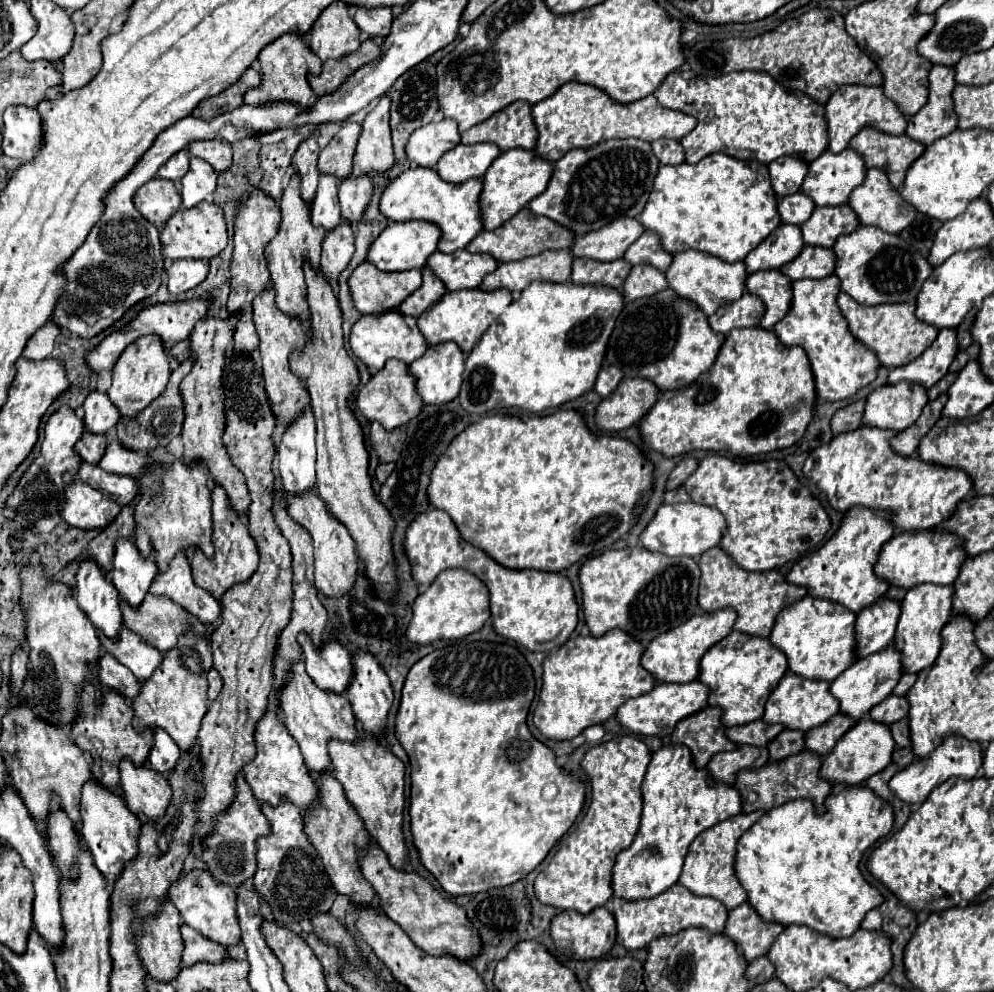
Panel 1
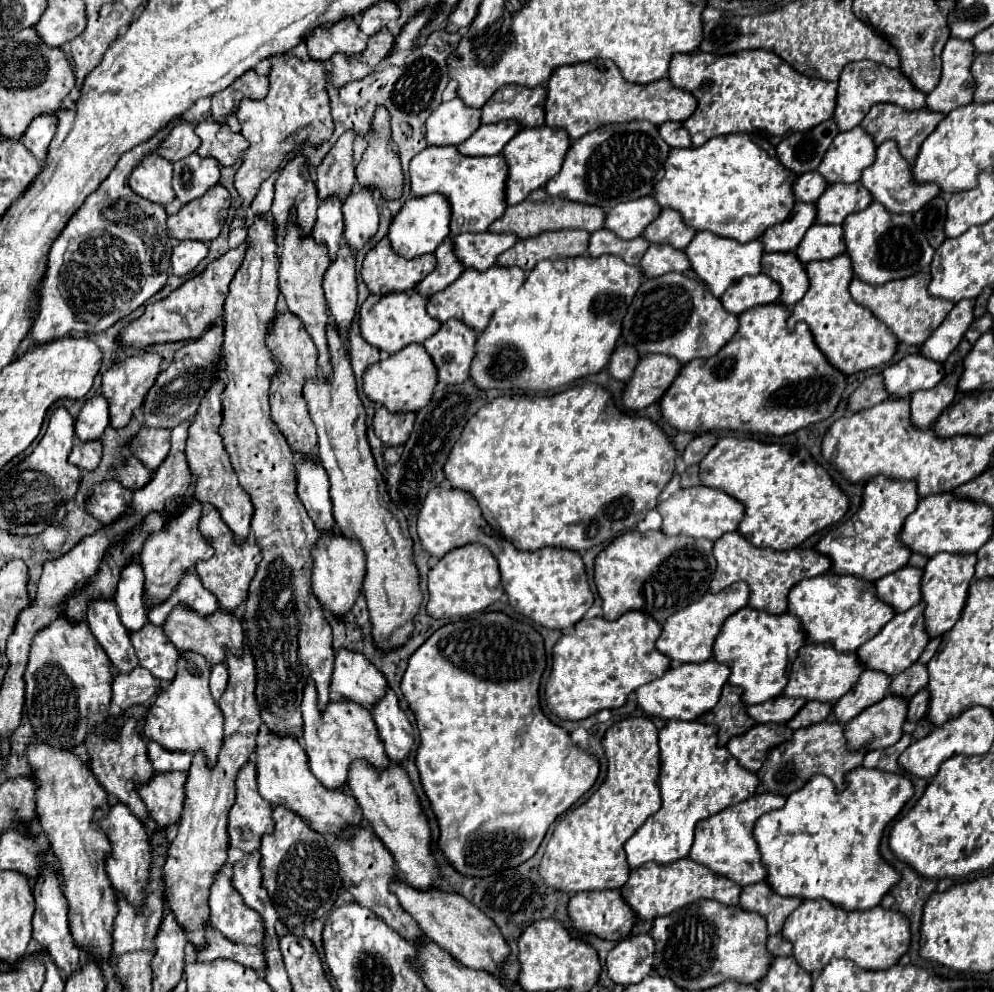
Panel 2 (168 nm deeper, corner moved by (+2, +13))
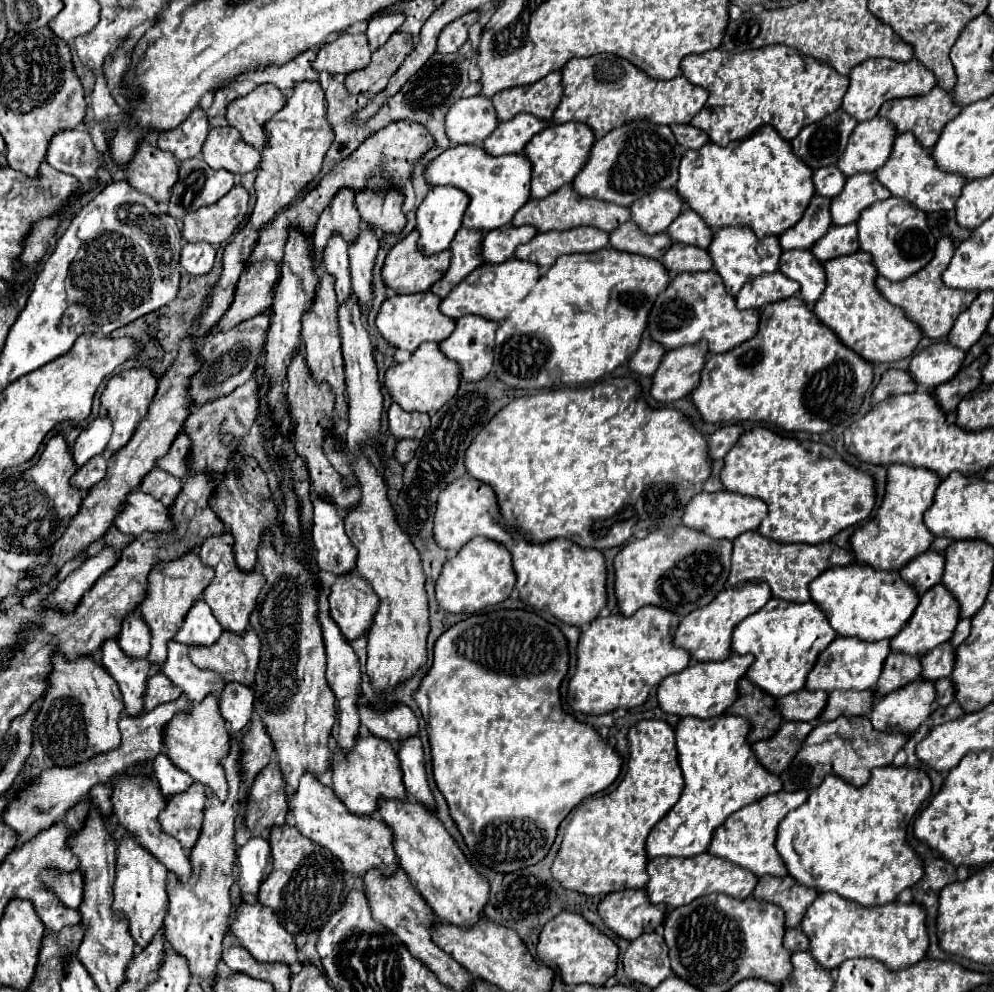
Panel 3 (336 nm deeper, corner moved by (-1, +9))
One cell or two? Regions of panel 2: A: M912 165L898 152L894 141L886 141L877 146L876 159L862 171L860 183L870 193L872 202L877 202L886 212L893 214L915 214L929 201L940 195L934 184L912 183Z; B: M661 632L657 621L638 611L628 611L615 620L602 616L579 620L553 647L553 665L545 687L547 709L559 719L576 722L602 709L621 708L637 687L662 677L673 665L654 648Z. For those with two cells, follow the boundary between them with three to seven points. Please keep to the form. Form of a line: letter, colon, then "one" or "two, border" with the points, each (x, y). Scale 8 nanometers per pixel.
A: one
B: one

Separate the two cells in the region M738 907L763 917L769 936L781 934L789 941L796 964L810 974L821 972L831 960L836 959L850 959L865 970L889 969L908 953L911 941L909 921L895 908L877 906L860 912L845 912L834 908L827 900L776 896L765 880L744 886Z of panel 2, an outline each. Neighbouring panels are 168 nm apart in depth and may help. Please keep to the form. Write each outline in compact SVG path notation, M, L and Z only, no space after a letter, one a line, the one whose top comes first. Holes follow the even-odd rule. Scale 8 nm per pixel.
M763 880L741 889L738 907L745 912L758 913L766 921L766 932L775 936L780 934L786 919L801 903L799 897L776 896Z
M802 900L783 924L781 936L791 943L792 956L807 973L821 972L831 960L850 959L865 970L885 970L908 953L909 921L895 908L872 907L860 912L834 908L827 900Z

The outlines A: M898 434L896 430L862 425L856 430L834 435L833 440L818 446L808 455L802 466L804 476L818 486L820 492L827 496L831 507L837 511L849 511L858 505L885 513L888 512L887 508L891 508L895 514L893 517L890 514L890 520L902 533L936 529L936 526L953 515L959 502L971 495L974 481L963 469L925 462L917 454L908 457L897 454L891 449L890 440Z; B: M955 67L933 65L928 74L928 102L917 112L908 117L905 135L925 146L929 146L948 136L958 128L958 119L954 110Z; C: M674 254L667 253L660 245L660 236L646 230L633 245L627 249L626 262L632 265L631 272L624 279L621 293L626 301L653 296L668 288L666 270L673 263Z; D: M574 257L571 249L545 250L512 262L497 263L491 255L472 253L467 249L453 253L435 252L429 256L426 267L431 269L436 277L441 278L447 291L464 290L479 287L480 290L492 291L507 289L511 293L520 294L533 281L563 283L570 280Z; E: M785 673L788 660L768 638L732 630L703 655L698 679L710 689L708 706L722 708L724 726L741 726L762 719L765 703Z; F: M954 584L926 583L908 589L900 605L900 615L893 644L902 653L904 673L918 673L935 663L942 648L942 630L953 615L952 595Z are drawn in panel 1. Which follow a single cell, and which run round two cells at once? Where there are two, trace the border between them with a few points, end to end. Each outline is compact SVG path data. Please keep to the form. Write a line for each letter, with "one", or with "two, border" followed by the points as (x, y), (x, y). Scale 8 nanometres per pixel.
A: one
B: one
C: two, border (632, 265), (650, 263), (665, 272)
D: two, border (498, 263), (497, 267), (490, 271), (480, 281), (478, 286)
E: one
F: one

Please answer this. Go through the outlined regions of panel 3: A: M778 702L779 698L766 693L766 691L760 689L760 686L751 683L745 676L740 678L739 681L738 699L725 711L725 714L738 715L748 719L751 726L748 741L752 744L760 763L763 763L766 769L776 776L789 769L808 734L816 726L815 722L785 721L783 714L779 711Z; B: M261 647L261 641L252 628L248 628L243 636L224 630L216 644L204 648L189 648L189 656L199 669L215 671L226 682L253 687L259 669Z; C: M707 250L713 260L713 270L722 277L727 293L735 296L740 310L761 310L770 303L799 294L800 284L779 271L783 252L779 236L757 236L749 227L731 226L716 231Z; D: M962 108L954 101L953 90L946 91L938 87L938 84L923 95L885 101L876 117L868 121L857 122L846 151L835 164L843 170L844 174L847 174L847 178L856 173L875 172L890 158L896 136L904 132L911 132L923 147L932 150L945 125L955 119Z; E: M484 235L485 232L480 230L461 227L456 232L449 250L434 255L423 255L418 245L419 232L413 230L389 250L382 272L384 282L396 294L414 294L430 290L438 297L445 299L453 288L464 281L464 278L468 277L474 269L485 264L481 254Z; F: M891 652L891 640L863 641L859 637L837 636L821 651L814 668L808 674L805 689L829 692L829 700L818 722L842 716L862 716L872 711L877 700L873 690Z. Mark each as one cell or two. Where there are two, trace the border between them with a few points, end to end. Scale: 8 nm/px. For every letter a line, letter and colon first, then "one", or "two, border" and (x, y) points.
A: two, border (785, 721), (774, 736), (758, 740), (752, 744)
B: one
C: two, border (778, 271), (766, 272), (752, 278), (734, 295)
D: two, border (878, 115), (884, 116), (899, 133)
E: two, border (449, 249), (451, 253), (449, 267), (443, 277), (430, 289)
F: two, border (872, 688), (868, 687), (860, 691), (855, 689), (837, 689), (829, 692)

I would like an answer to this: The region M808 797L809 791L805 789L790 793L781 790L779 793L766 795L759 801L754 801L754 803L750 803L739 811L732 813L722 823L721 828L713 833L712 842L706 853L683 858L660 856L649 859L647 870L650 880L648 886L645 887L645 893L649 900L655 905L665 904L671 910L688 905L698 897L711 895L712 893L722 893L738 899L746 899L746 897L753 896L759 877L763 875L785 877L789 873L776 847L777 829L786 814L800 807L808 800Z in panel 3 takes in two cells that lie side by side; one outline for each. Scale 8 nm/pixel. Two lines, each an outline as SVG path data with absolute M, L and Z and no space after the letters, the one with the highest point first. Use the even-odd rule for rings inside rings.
M805 789L790 793L781 790L779 793L766 795L759 801L742 807L739 811L732 813L722 823L721 828L713 833L707 853L749 869L758 878L763 875L785 877L789 873L776 847L777 829L786 814L800 807L808 800L808 797L809 791Z
M707 852L683 858L655 857L655 859L649 859L647 870L650 880L648 886L645 887L645 893L652 904L665 904L669 910L683 907L698 897L712 893L746 899L753 896L754 888L759 880L749 869Z

